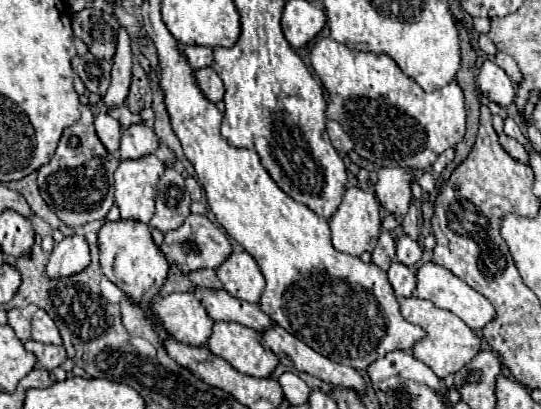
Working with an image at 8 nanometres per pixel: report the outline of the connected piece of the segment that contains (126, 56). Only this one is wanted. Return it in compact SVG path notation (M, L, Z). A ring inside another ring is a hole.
M119 27L117 53L113 57L113 69L111 69L111 85L107 89L107 95L103 97L105 107L111 109L115 105L121 105L127 99L129 85L131 85L131 67L133 67L131 37L123 27Z

